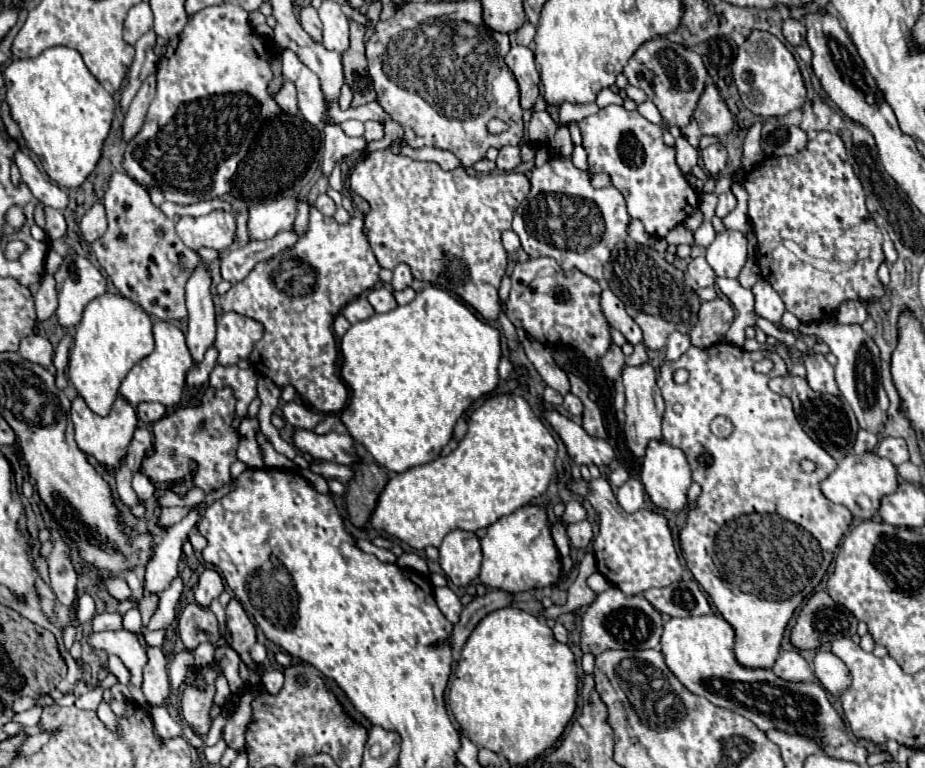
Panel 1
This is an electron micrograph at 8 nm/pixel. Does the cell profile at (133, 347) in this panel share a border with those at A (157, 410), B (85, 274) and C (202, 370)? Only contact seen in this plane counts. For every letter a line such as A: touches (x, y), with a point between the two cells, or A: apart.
A: apart
B: touches (87, 304)
C: apart

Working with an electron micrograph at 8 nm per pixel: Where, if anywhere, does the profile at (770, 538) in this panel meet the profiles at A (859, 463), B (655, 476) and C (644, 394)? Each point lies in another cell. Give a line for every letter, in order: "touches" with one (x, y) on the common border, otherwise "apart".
A: touches (830, 499)
B: touches (683, 455)
C: touches (663, 401)

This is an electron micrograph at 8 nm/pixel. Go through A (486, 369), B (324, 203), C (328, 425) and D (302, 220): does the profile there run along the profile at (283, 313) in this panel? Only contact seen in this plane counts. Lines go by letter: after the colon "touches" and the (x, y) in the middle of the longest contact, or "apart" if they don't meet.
A: touches (341, 379)
B: touches (322, 212)
C: touches (331, 413)
D: touches (308, 222)

